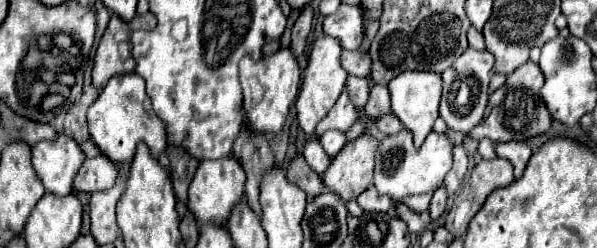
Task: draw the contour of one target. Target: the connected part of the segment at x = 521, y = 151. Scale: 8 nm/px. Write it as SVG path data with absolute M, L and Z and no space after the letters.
M525 140L519 142L509 142L509 144L495 144L495 152L499 158L509 160L515 166L515 178L521 178L529 158L531 158L531 148Z

